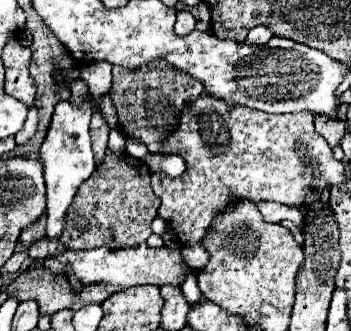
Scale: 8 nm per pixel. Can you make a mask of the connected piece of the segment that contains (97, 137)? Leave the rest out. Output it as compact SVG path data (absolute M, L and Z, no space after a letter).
M94 111L92 115L92 123L90 123L90 135L92 135L92 151L94 151L94 157L96 157L96 165L102 163L104 155L106 155L106 143L108 143L108 125L102 117L100 111Z

